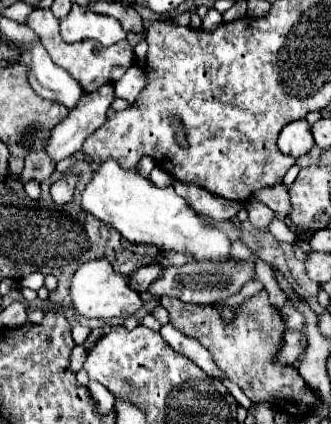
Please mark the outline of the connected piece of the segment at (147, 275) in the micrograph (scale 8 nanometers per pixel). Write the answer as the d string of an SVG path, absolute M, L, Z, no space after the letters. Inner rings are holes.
M148 265L148 267L140 267L138 271L132 273L132 279L130 279L130 287L144 293L148 291L148 287L160 279L160 271L164 271L162 265Z

